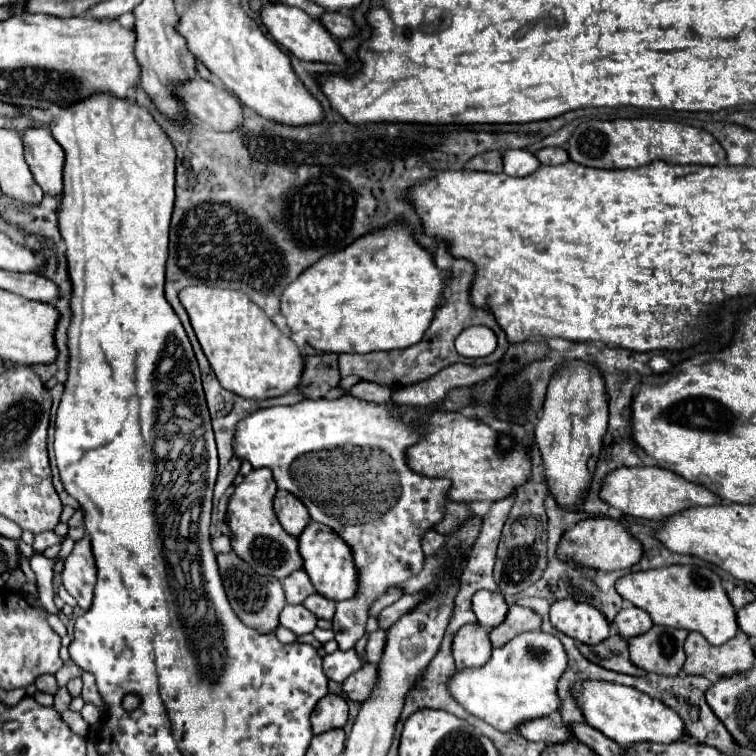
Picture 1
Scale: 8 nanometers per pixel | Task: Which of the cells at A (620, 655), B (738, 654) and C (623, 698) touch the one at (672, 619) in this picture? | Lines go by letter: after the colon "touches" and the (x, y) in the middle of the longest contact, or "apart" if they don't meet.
A: apart
B: touches (709, 641)
C: apart

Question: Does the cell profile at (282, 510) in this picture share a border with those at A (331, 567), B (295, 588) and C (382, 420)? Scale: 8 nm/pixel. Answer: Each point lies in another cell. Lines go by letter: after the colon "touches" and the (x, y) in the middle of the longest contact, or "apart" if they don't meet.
A: touches (304, 528)
B: apart
C: touches (298, 499)

